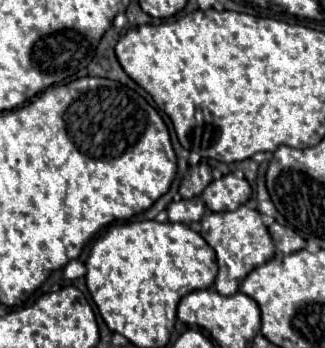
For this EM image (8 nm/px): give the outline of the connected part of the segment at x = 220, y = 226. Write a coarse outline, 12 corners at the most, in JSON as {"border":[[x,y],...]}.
{"border":[[257,210],[209,212],[199,234],[217,254],[215,290],[235,294],[275,252]]}

